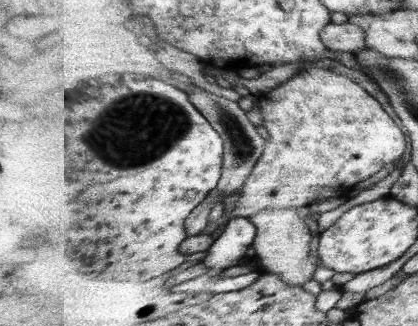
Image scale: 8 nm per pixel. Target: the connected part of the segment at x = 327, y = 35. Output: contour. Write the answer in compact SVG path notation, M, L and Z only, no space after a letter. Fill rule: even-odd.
M349 20L342 24L330 23L323 30L323 39L334 51L358 53L367 47L368 33Z

